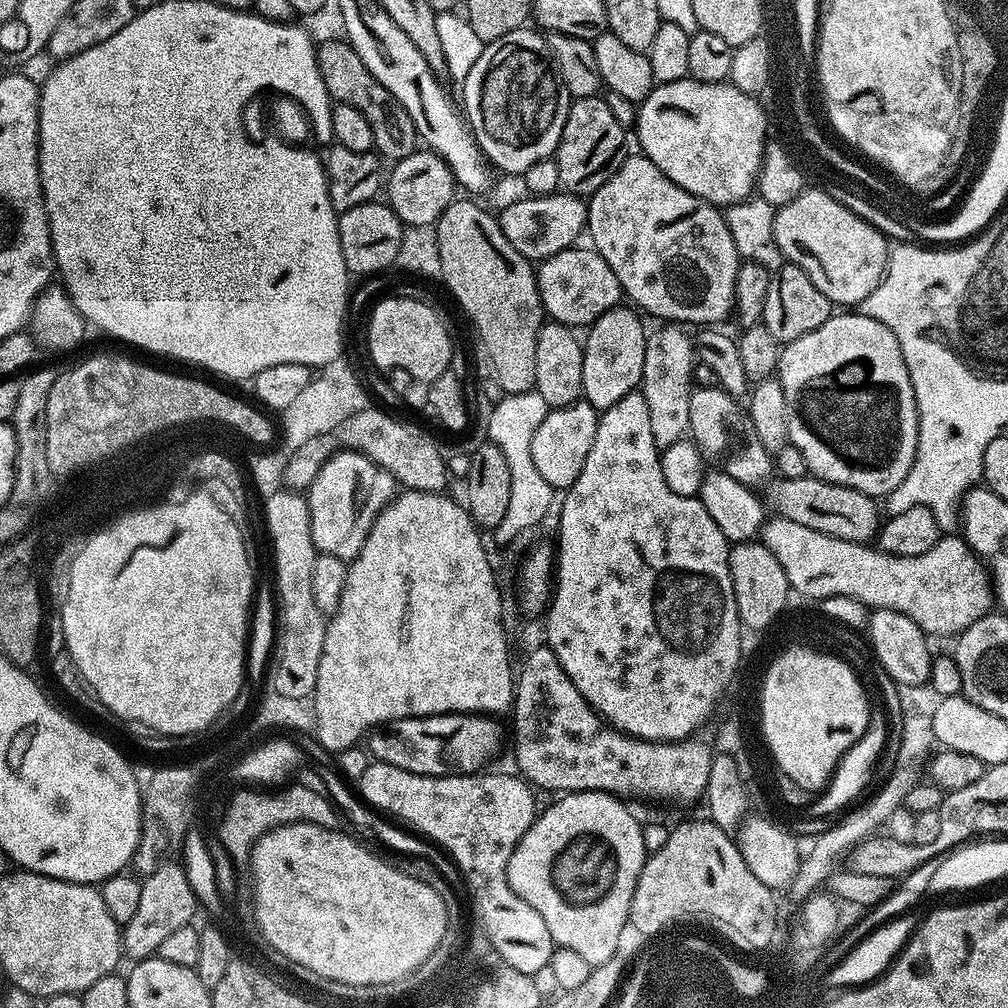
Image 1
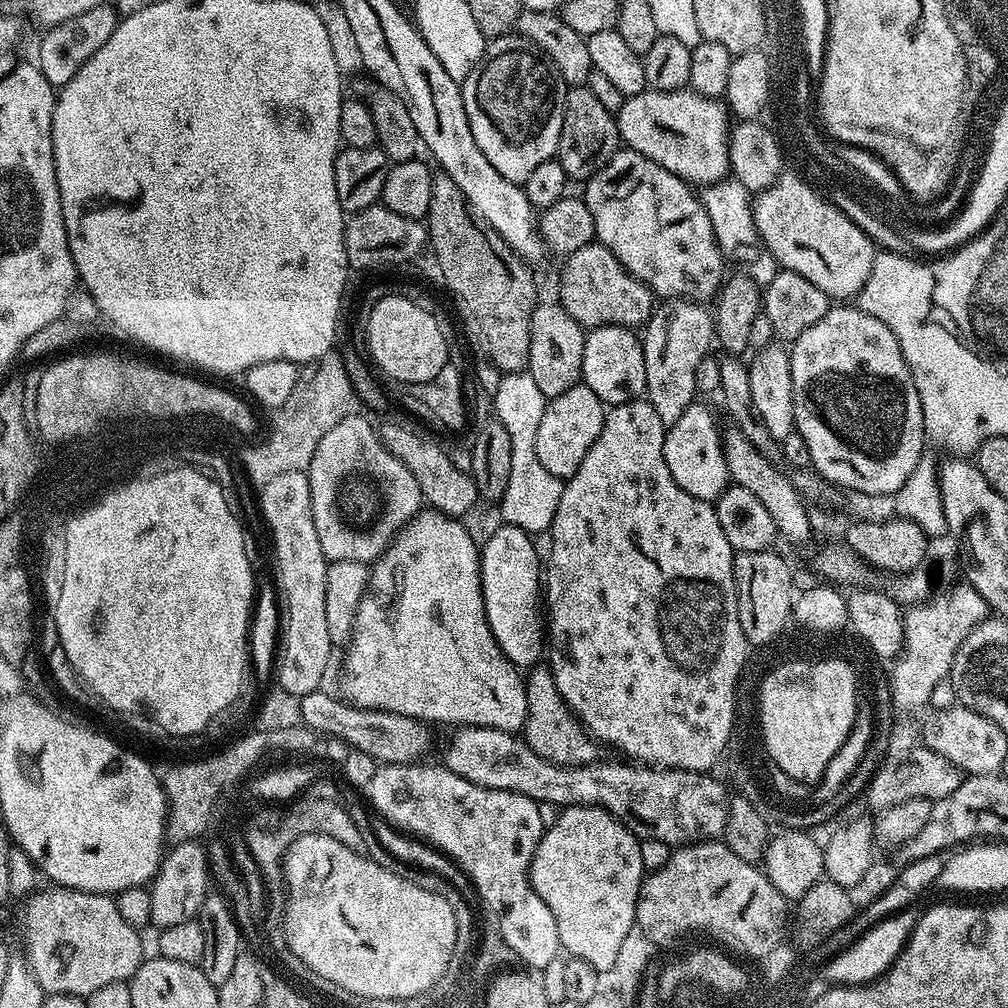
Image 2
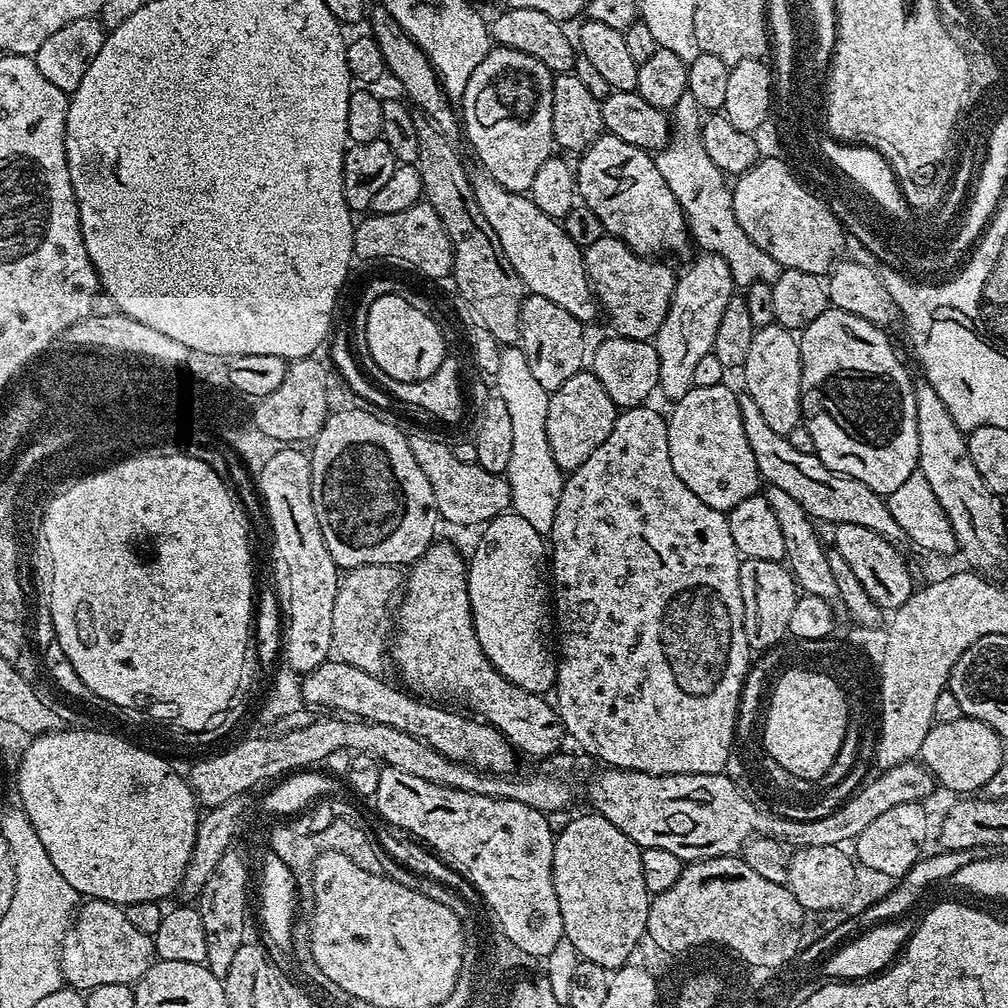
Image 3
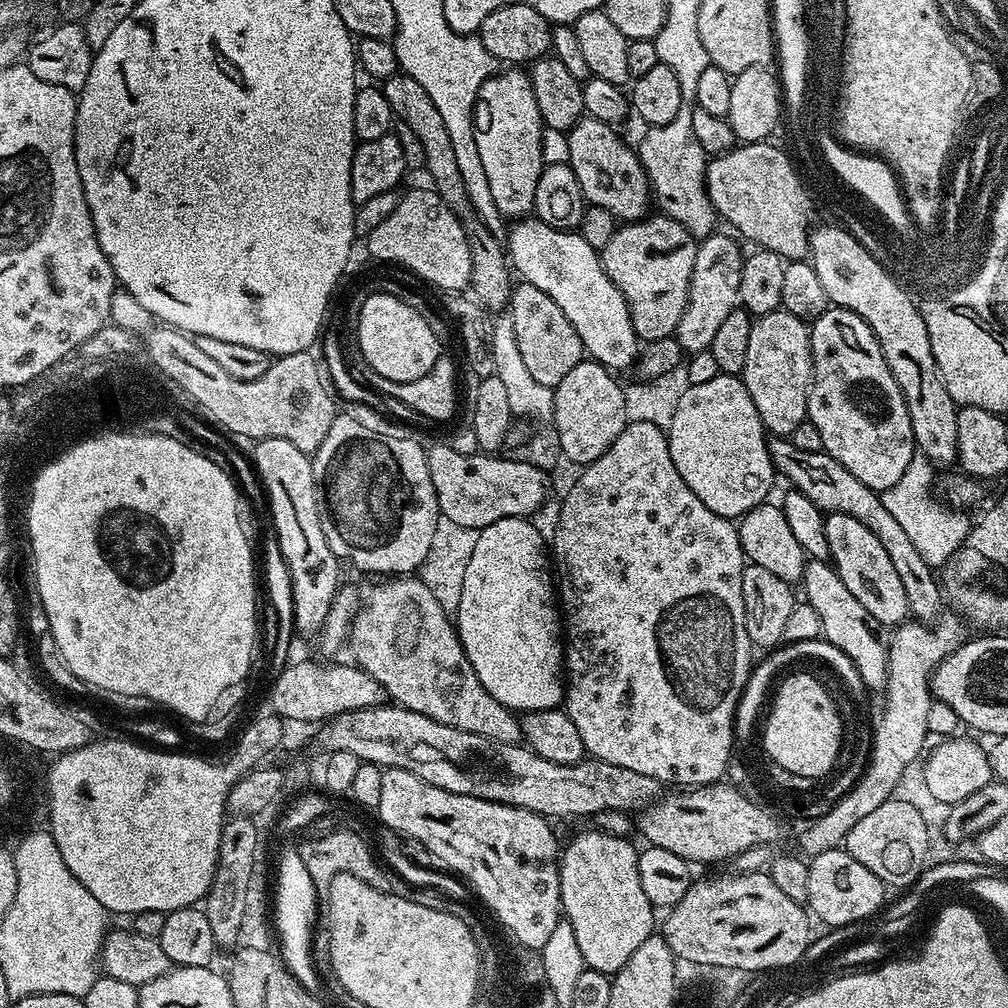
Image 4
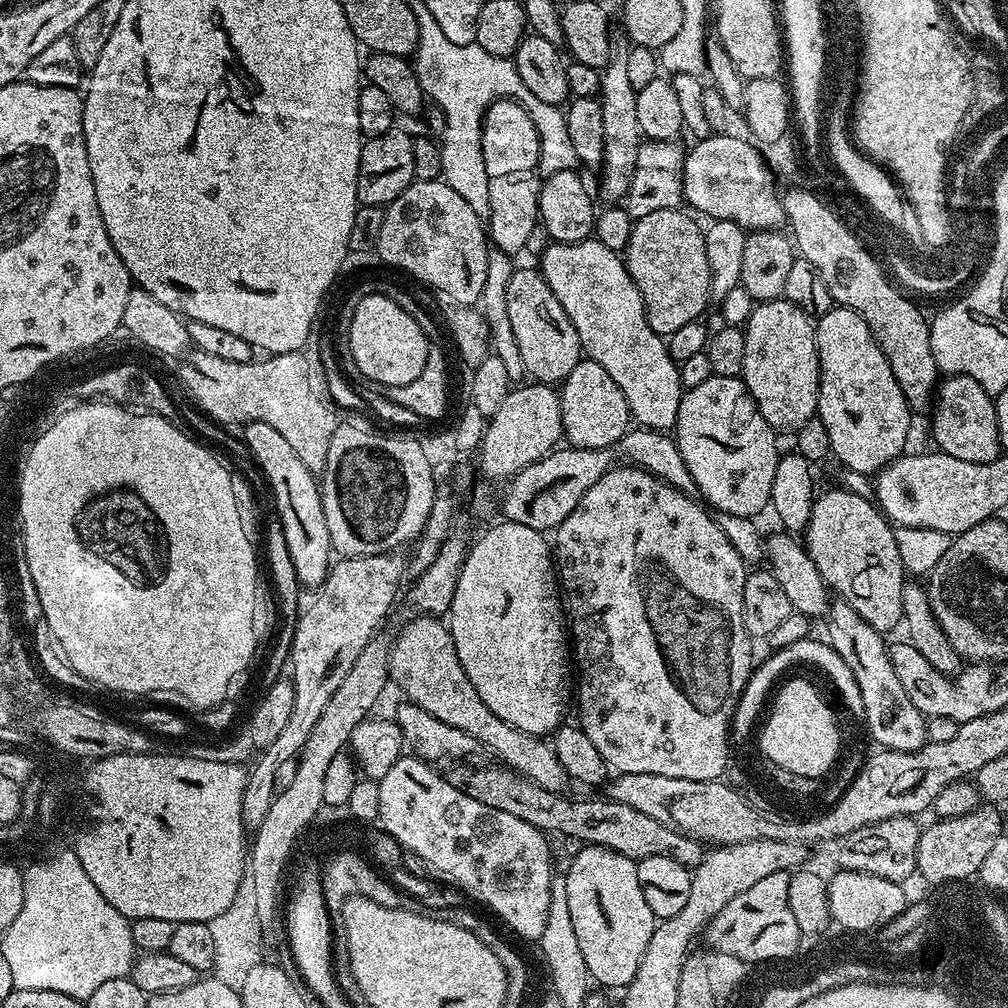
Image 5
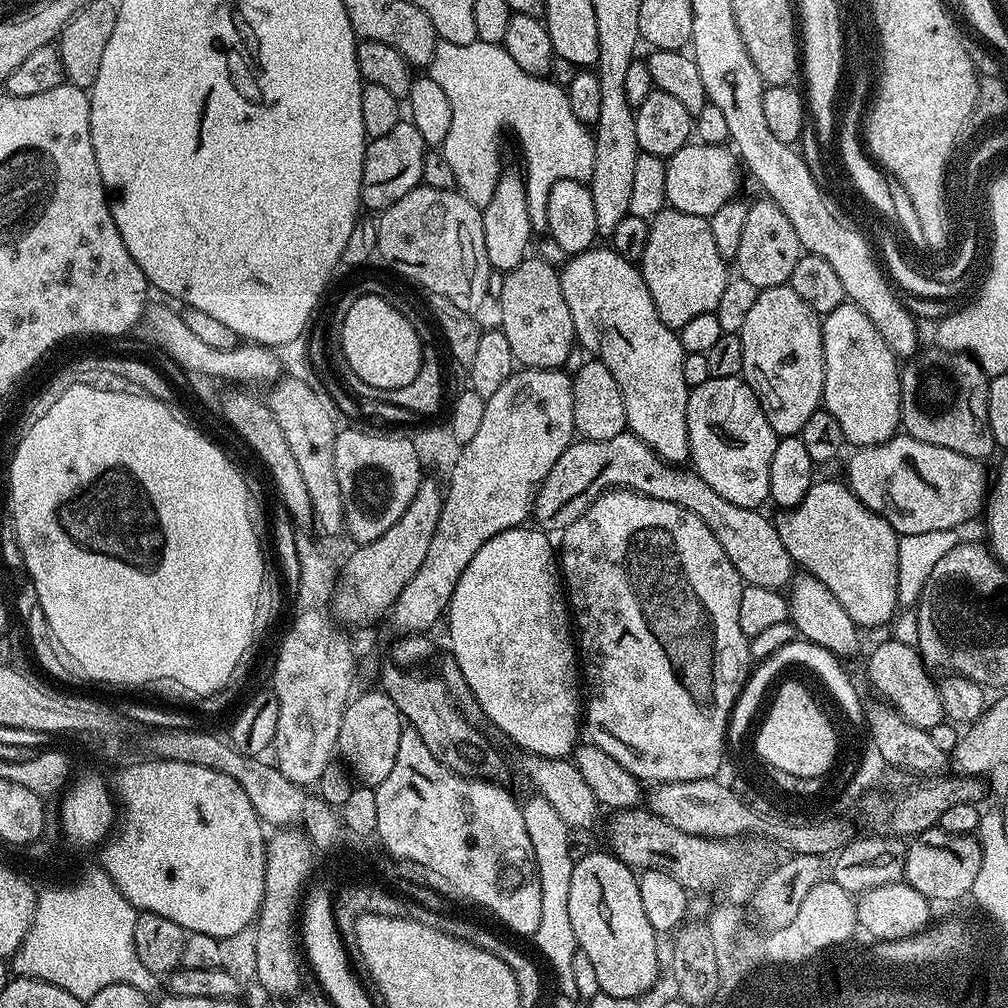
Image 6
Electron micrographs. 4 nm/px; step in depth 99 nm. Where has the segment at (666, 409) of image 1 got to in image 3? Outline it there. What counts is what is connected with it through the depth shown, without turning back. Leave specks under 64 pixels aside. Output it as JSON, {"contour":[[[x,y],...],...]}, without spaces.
{"contour":[[[713,252],[697,257],[684,273],[679,273],[670,310],[666,310],[666,318],[662,318],[662,326],[654,338],[659,365],[658,388],[660,392],[664,391],[668,402],[682,399],[693,388],[694,369],[705,354],[712,352],[714,334],[718,334],[718,322],[722,322],[726,302],[730,302],[734,295],[732,275],[726,258]]]}

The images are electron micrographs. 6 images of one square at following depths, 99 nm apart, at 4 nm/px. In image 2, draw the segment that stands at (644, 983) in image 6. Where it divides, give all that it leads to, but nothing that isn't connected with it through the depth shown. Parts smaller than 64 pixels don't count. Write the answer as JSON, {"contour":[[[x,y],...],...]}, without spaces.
{"contour":[[[582,806],[565,808],[554,826],[545,828],[528,867],[528,881],[532,889],[550,906],[554,926],[558,926],[560,947],[569,957],[577,956],[590,962],[602,974],[614,966],[622,942],[633,935],[636,923],[636,903],[640,884],[646,873],[642,866],[640,840],[626,825],[609,814],[605,808]]]}

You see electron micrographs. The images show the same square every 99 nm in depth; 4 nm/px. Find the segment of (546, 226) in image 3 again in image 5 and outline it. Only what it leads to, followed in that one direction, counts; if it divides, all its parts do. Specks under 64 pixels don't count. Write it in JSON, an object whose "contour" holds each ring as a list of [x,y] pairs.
{"contour":[[[595,238],[573,244],[552,242],[547,246],[538,267],[558,302],[562,302],[562,310],[574,322],[583,355],[598,362],[618,382],[618,390],[626,394],[628,411],[637,425],[675,429],[682,395],[680,369],[668,353],[665,337],[650,330],[642,294],[638,294],[621,253],[602,246]]]}

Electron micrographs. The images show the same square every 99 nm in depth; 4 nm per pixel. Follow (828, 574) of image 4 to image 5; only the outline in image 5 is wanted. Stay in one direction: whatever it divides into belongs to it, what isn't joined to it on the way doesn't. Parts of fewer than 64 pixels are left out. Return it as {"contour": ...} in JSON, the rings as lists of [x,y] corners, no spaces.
{"contour":[[[837,599],[829,607],[826,613],[827,620],[828,635],[826,635],[826,640],[838,652],[839,657],[846,662],[847,666],[850,666],[850,671],[854,674],[855,681],[858,682],[865,707],[865,716],[862,720],[865,725],[868,724],[869,734],[880,743],[877,745],[889,752],[916,752],[924,747],[928,738],[926,717],[916,709],[914,702],[910,702],[906,690],[902,690],[902,682],[898,682],[898,674],[894,674],[894,666],[888,657],[889,645],[884,644],[885,637],[882,633],[874,626],[870,626],[870,622],[866,622],[866,618],[862,618],[862,614],[858,614],[858,610],[854,610],[854,606],[850,606],[841,599]]]}

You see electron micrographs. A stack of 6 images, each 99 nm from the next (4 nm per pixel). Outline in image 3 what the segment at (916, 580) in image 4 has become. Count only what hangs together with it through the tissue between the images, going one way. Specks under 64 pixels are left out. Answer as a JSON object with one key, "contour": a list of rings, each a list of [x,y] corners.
{"contour":[[[740,394],[738,406],[742,410],[746,442],[750,442],[754,462],[758,462],[760,479],[765,485],[790,494],[790,498],[794,498],[794,502],[798,502],[798,506],[802,506],[802,510],[806,510],[813,521],[825,520],[828,526],[857,524],[866,526],[866,530],[874,530],[874,534],[882,534],[882,538],[893,542],[905,539],[902,526],[894,522],[894,514],[890,514],[885,497],[870,490],[866,482],[858,482],[858,478],[830,470],[830,466],[823,464],[816,454],[802,454],[795,446],[790,446],[787,436],[770,430],[770,425],[766,423],[766,418],[762,418],[762,410],[758,410],[754,398]]]}

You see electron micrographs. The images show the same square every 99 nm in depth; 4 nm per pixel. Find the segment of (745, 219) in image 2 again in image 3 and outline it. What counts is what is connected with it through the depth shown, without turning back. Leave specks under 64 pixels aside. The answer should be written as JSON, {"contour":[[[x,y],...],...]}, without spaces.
{"contour":[[[688,92],[678,98],[676,107],[670,112],[668,143],[654,156],[658,174],[666,178],[666,186],[670,186],[674,198],[678,198],[678,206],[682,206],[688,220],[688,230],[695,247],[697,244],[701,253],[713,252],[726,258],[733,285],[771,285],[780,276],[780,264],[774,262],[774,258],[770,258],[770,254],[762,250],[762,246],[753,242],[750,234],[742,230],[742,226],[738,226],[738,218],[734,218],[729,177],[722,170],[718,170],[714,162],[710,162],[710,154],[706,154],[702,146],[701,123],[702,109],[698,102],[694,102],[694,94]]]}

